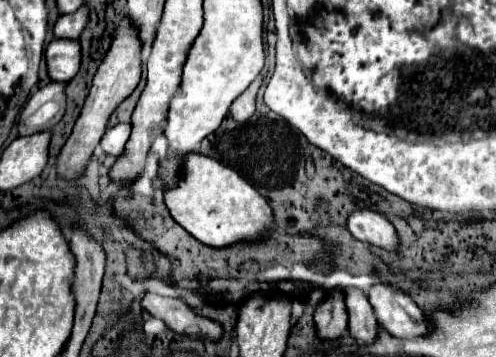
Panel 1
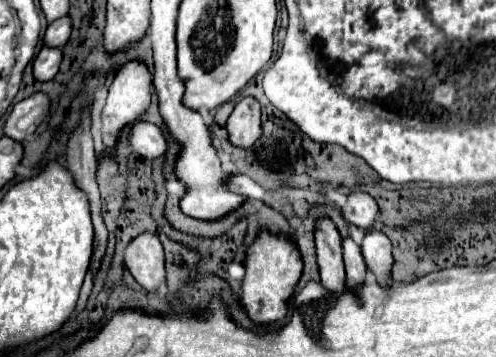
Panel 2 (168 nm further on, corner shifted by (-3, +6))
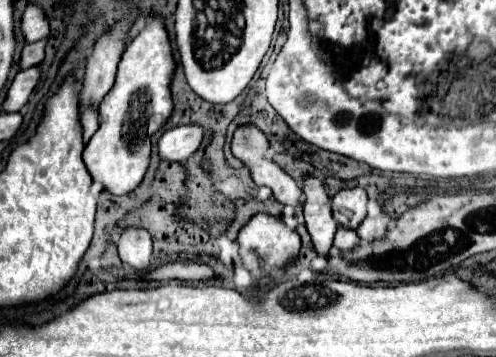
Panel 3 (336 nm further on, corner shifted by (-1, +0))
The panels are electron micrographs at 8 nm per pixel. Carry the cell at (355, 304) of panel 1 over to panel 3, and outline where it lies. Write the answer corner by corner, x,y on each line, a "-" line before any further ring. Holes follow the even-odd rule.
339,226
337,234
335,234
333,246
335,246
337,250
341,250
341,252
351,252
351,250
357,248
357,242
359,242
359,238
357,238
355,230
345,230
345,228

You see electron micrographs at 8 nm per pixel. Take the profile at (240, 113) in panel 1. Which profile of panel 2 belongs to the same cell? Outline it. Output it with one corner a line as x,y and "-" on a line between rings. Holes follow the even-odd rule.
241,98
227,120
229,142
237,148
251,148
263,136
261,110
255,98

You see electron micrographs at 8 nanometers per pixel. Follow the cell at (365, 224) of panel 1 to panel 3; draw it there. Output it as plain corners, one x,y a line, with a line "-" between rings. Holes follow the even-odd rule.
363,188
339,190
333,198
333,218
339,226
357,230
367,216
367,192

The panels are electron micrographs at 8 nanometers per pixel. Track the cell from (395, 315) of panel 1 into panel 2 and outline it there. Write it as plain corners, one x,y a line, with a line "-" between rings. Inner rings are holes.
369,230
363,238
361,244
363,258
367,268
375,274
379,284
389,284
391,282
391,240
381,232
381,230

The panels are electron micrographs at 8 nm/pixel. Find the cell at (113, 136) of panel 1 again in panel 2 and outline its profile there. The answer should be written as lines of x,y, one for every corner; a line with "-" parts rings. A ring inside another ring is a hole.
137,122
129,140
135,152
149,160
161,158
167,152
167,132
149,122

